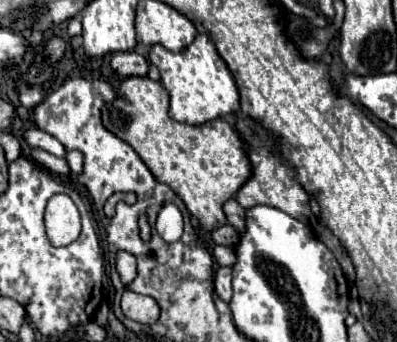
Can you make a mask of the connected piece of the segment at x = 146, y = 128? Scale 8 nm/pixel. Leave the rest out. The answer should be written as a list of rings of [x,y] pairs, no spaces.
[[[127,77],[119,85],[119,97],[105,105],[103,109],[103,125],[127,141],[135,153],[141,157],[141,161],[149,167],[153,177],[159,183],[167,183],[187,205],[189,213],[199,219],[201,227],[207,231],[221,227],[227,223],[223,213],[223,203],[235,197],[235,193],[251,179],[253,175],[253,163],[249,159],[249,151],[239,139],[239,133],[233,125],[229,125],[223,119],[215,119],[203,125],[185,125],[179,121],[173,121],[169,117],[169,101],[167,91],[159,81],[153,81],[149,77]]]

